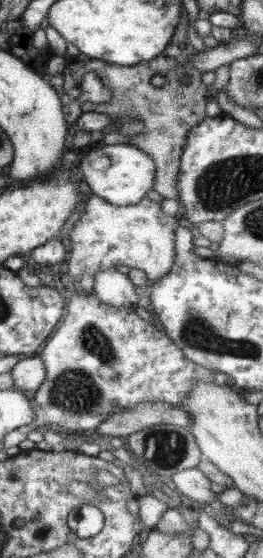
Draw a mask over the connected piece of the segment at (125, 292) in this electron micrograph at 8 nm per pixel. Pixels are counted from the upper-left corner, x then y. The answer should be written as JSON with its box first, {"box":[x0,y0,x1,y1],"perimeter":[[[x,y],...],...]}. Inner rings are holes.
{"box":[91,267,139,308],"perimeter":[[[110,267],[94,275],[91,294],[114,308],[137,307],[139,295],[127,274]]]}

